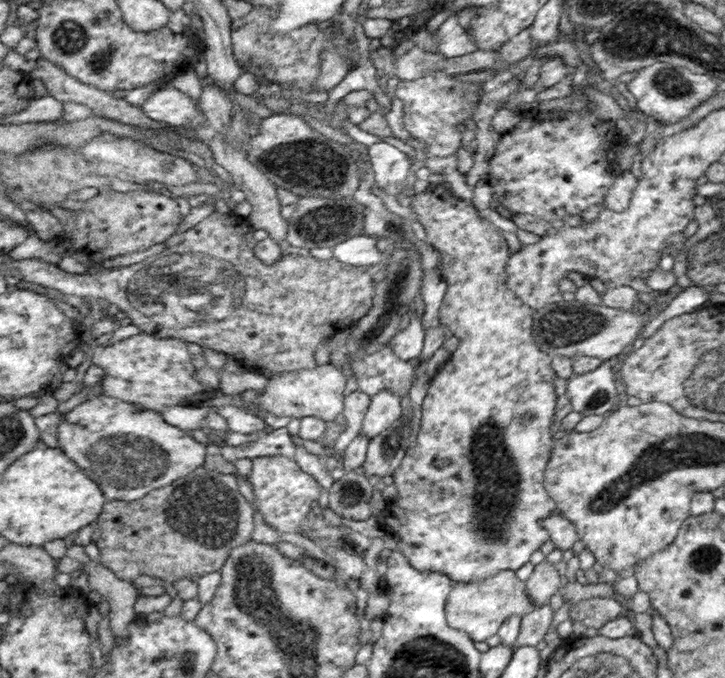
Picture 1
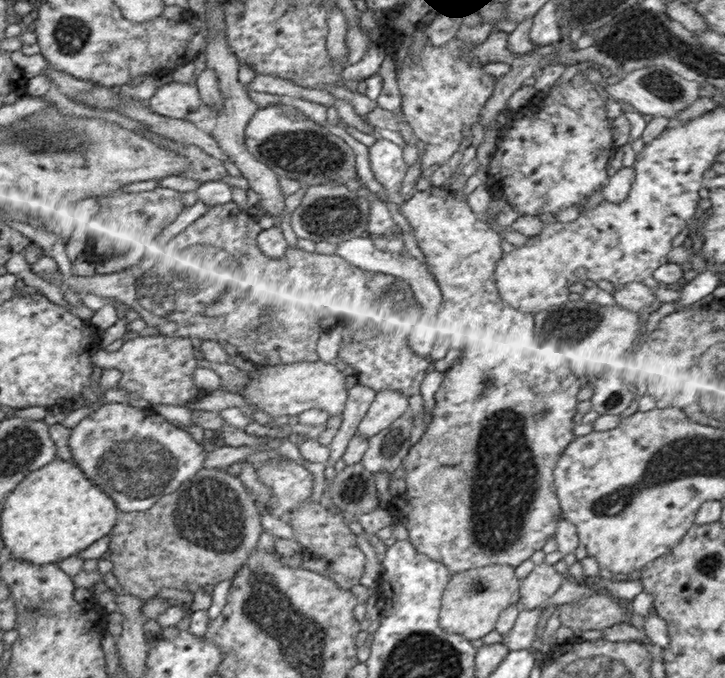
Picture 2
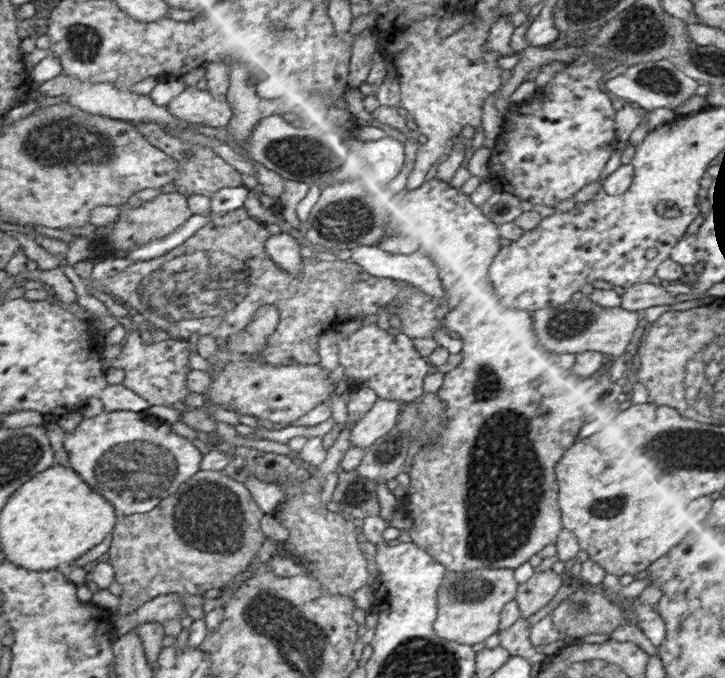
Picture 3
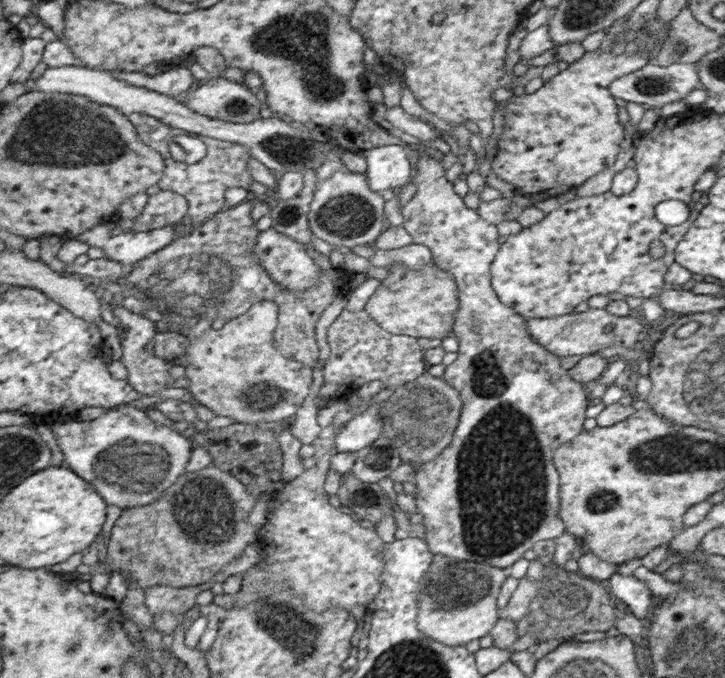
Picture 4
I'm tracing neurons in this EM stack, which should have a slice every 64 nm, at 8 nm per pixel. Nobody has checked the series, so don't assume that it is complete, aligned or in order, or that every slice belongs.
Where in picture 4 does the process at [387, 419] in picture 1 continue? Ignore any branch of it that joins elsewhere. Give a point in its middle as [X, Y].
[363, 431]

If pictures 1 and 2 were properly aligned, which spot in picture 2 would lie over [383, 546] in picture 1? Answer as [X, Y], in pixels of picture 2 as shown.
[385, 540]

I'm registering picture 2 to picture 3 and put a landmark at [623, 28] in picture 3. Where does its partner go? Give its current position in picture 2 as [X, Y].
[622, 31]

